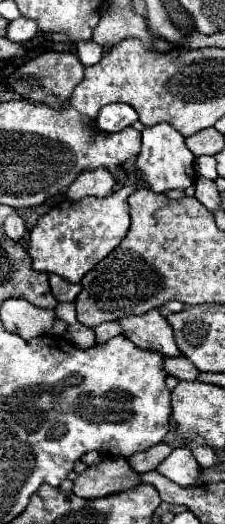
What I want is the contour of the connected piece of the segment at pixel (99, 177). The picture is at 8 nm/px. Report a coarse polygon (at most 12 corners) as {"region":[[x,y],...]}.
{"region":[[106,168],[82,172],[66,196],[107,197],[115,185]]}

